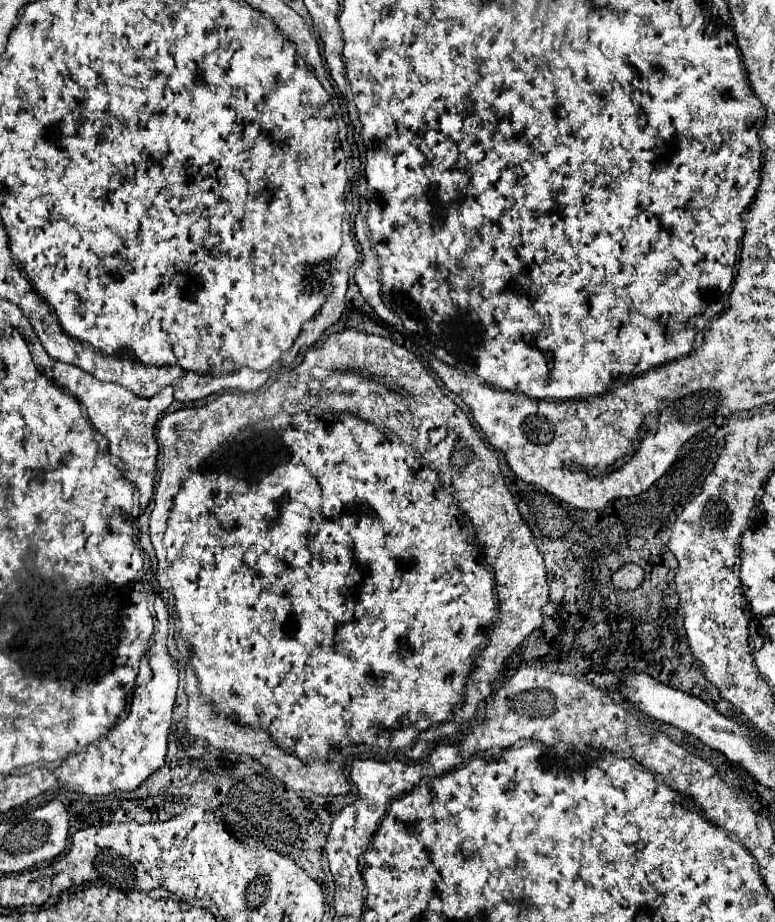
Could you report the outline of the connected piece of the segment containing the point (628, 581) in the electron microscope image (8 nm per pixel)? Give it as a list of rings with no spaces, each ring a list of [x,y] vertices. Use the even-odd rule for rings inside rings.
[[[624,564],[612,574],[612,584],[620,590],[634,590],[642,584],[644,580],[644,570],[638,564]]]

